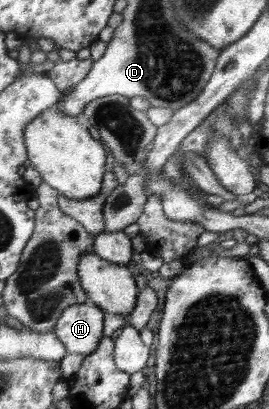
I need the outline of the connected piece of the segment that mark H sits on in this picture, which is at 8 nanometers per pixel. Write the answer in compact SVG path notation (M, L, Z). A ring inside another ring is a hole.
M93 304L73 305L65 309L53 331L67 353L93 353L103 335L103 310Z

